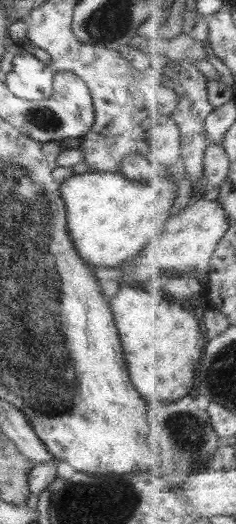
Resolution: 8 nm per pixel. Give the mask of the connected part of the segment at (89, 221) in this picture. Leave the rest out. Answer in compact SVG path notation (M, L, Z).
M162 165L162 175L160 175L160 179L158 179L158 175L152 175L152 179L146 179L144 183L140 183L140 181L130 181L130 179L126 179L120 172L108 173L108 171L106 171L106 173L94 173L89 171L82 174L72 174L62 181L58 191L60 191L60 199L61 201L64 201L64 207L66 207L66 231L68 231L68 235L70 235L70 241L72 241L72 245L74 245L78 257L80 257L86 265L90 265L92 269L97 267L107 268L124 265L126 261L134 258L142 251L142 248L148 241L152 241L152 236L158 236L158 241L160 241L160 236L163 235L168 218L176 211L181 202L183 187L183 180L179 174L179 170L173 170L164 165Z

